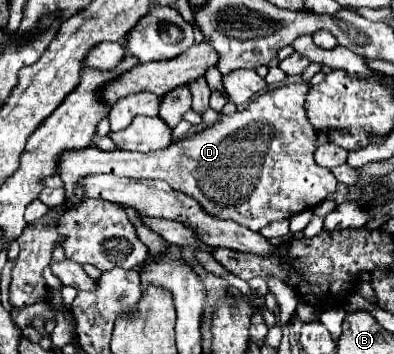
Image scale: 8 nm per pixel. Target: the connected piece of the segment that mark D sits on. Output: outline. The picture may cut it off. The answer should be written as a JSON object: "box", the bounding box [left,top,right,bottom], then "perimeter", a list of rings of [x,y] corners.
{"box":[58,82,336,230],"perimeter":[[[298,82],[292,86],[278,86],[274,90],[264,92],[256,100],[252,100],[246,110],[238,110],[232,116],[222,116],[214,126],[204,128],[196,134],[188,134],[182,140],[172,142],[164,150],[156,152],[126,152],[126,150],[114,150],[114,152],[102,152],[98,148],[84,148],[84,150],[72,150],[64,152],[58,162],[58,176],[62,178],[66,190],[65,199],[72,207],[78,206],[82,199],[78,199],[74,193],[75,184],[90,174],[116,174],[124,178],[152,178],[152,180],[164,180],[174,190],[184,192],[192,196],[210,216],[216,216],[220,220],[234,220],[250,230],[260,230],[268,226],[274,220],[288,220],[294,214],[314,208],[322,200],[326,200],[330,194],[336,192],[336,178],[328,168],[322,168],[314,162],[314,150],[318,146],[318,136],[312,124],[308,122],[304,114],[304,102],[306,94],[310,90],[308,82]]]}

